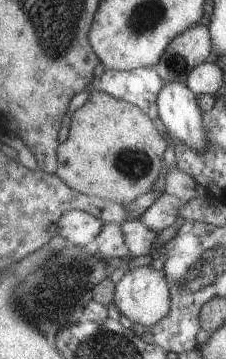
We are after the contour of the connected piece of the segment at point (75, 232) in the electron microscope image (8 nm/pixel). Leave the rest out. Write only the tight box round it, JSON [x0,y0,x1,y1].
[58,209,106,247]

